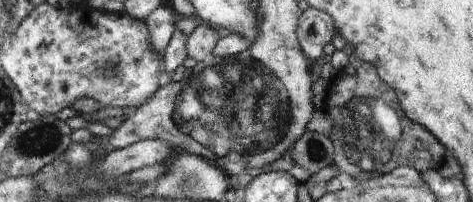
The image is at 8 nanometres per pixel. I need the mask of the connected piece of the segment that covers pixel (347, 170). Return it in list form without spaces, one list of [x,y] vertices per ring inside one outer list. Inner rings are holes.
[[[363,62],[357,70],[341,70],[334,78],[334,85],[329,86],[329,96],[326,101],[325,111],[333,120],[333,130],[330,141],[334,146],[334,160],[332,164],[340,172],[345,181],[353,182],[355,179],[375,179],[380,174],[387,174],[397,167],[411,167],[419,173],[427,169],[438,170],[441,159],[445,157],[445,147],[421,125],[411,122],[402,111],[398,97],[393,89],[389,88],[382,77],[378,75],[378,69]]]

